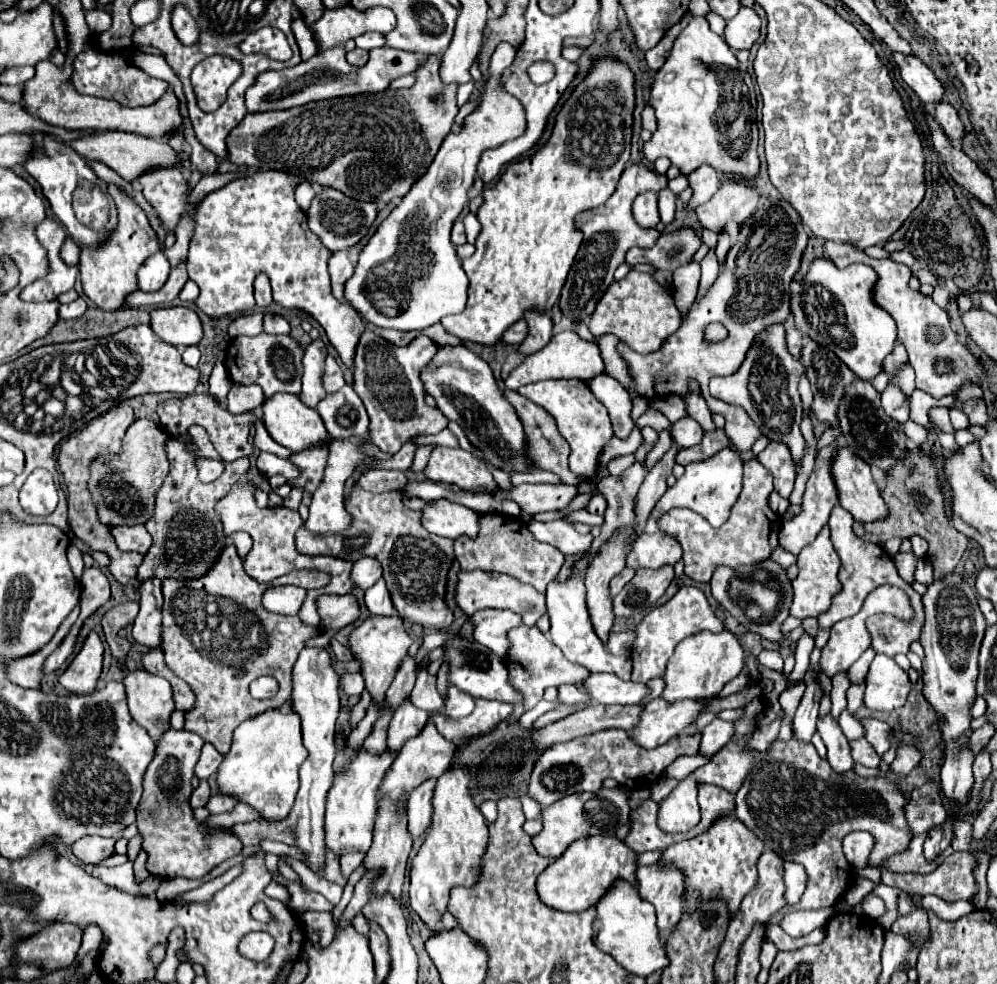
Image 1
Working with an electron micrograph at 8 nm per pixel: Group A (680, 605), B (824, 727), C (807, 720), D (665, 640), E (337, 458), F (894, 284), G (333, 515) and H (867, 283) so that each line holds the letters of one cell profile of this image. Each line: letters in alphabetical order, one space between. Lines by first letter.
A D
B
C
E G
F
H

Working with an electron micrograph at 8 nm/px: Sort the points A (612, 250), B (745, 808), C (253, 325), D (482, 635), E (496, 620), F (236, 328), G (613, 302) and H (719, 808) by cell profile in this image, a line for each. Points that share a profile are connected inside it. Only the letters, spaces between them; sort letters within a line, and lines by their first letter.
A
B
C F
D E
G
H

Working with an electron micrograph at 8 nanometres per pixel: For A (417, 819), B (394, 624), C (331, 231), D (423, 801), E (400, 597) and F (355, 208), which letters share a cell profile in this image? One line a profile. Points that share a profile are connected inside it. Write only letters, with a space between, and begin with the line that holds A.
A D
B
C F
E

